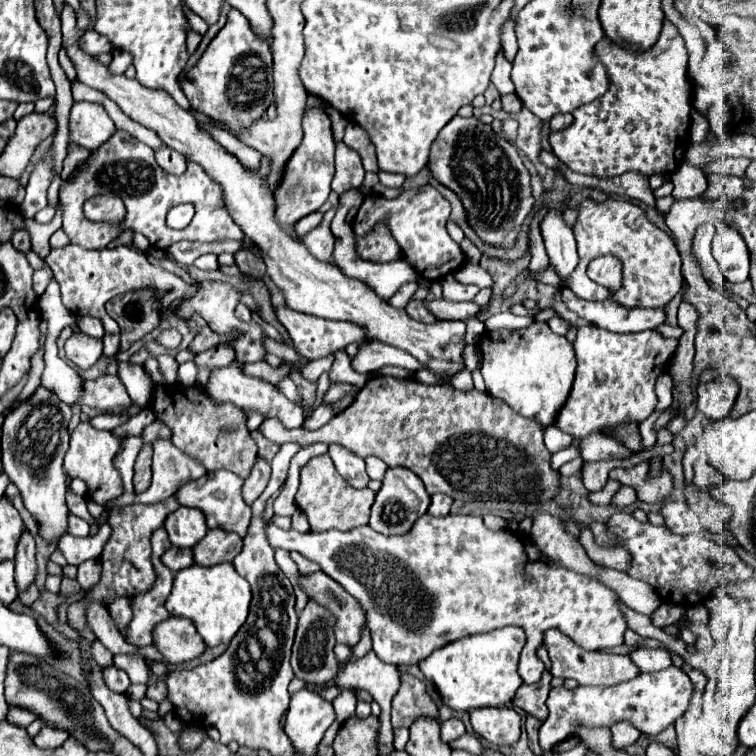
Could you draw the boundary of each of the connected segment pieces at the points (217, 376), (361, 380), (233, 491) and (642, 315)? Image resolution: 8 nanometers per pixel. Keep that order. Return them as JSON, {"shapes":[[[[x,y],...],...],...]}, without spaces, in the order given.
{"shapes":[[[[234,360],[230,366],[218,368],[210,374],[208,378],[208,392],[214,400],[218,402],[232,402],[238,408],[248,408],[254,412],[260,412],[264,418],[278,418],[286,428],[300,428],[302,426],[302,410],[296,408],[282,392],[276,384],[254,378],[254,376],[246,376],[242,372],[242,364],[238,360]]],[[[345,349],[334,353],[334,362],[330,368],[330,382],[348,383],[357,386],[359,389],[365,386],[368,381],[366,374],[355,372],[351,367],[351,359]]],[[[218,470],[218,472],[208,472],[206,476],[182,486],[176,492],[178,500],[182,506],[190,508],[200,508],[206,514],[206,524],[208,528],[222,528],[226,532],[234,532],[238,536],[244,536],[250,524],[250,506],[242,498],[242,478],[236,476],[234,472],[228,470]]],[[[562,288],[562,302],[586,322],[610,332],[642,332],[666,324],[666,312],[656,308],[620,308],[612,300],[596,304],[580,300],[570,288]]]]}

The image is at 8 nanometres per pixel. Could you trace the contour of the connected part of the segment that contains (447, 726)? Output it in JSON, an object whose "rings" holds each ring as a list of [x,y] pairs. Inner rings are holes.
{"rings":[[[456,718],[446,720],[446,722],[442,722],[440,726],[442,726],[440,736],[442,736],[444,744],[450,744],[452,740],[458,740],[458,738],[464,736],[464,732],[466,732],[466,730],[464,730],[464,724],[462,724],[460,720],[456,720]]]}

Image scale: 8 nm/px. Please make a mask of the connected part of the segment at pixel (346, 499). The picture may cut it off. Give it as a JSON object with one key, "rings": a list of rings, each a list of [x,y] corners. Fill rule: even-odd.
{"rings":[[[316,456],[300,470],[300,488],[296,492],[296,504],[308,516],[310,528],[314,532],[326,532],[330,528],[350,530],[368,524],[374,498],[376,494],[370,488],[358,492],[356,488],[348,486],[348,482],[342,480],[342,476],[336,472],[330,456]]]}

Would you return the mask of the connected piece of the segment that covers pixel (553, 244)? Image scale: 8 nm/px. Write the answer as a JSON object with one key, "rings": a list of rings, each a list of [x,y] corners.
{"rings":[[[548,210],[548,214],[540,222],[542,238],[546,244],[546,252],[550,256],[550,264],[556,268],[562,284],[566,286],[564,278],[576,268],[578,254],[576,254],[576,240],[572,228],[564,222],[558,210]]]}

